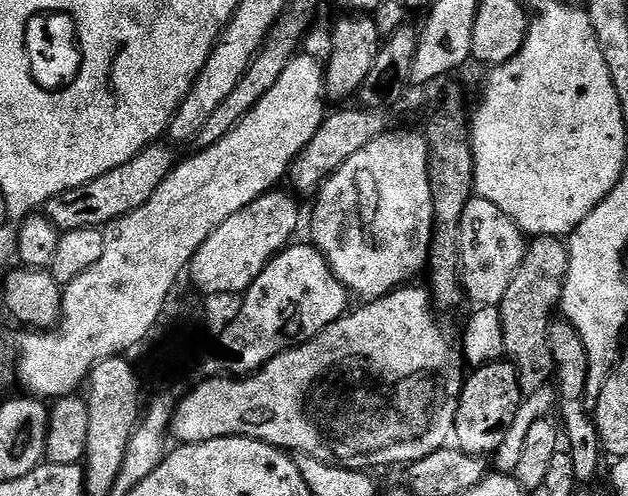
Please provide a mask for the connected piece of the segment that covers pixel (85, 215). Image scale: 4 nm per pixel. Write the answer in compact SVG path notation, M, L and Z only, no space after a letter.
M163 143L146 145L127 163L105 171L103 175L81 187L73 187L69 191L61 191L61 195L53 195L45 206L46 217L60 231L77 227L106 227L118 217L141 207L155 194L157 187L161 187L161 183L177 164L177 157L171 154L172 146L161 144Z

